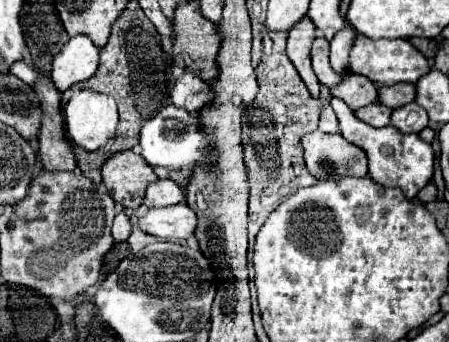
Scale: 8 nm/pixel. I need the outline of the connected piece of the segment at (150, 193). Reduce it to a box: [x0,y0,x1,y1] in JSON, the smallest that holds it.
[145,180,183,208]

